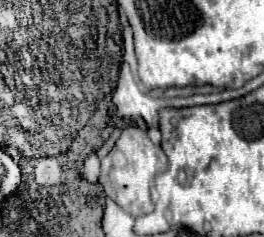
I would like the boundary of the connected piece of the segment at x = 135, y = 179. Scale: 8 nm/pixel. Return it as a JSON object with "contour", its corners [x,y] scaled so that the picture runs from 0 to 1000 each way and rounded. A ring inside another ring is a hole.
{"contour":[[[485,532],[462,549],[424,641],[386,667],[386,734],[371,768],[386,776],[409,835],[424,835],[447,869],[462,869],[470,895],[523,920],[583,886],[568,793],[583,776],[591,734],[606,726],[598,684],[606,684],[606,624],[576,608],[553,549],[530,549],[523,532]]]}

